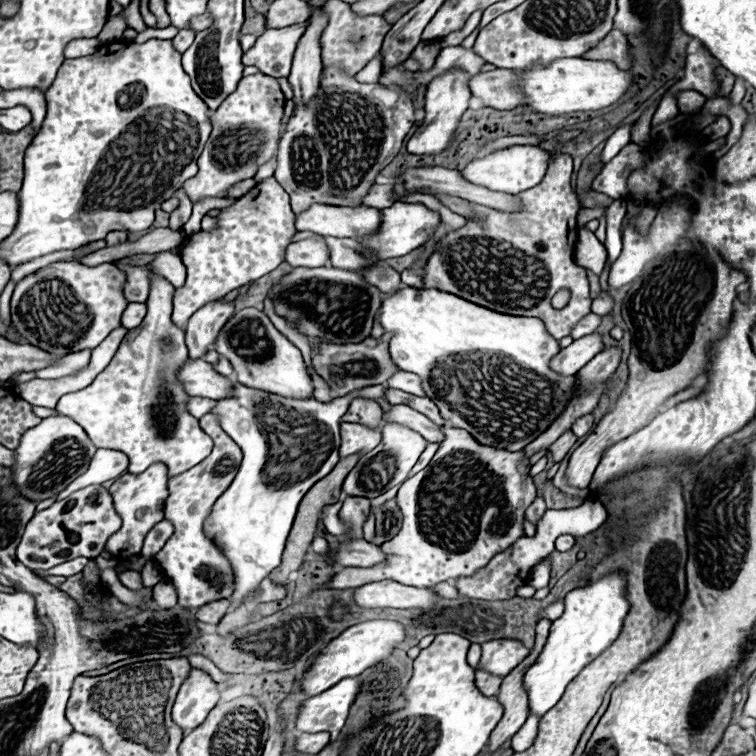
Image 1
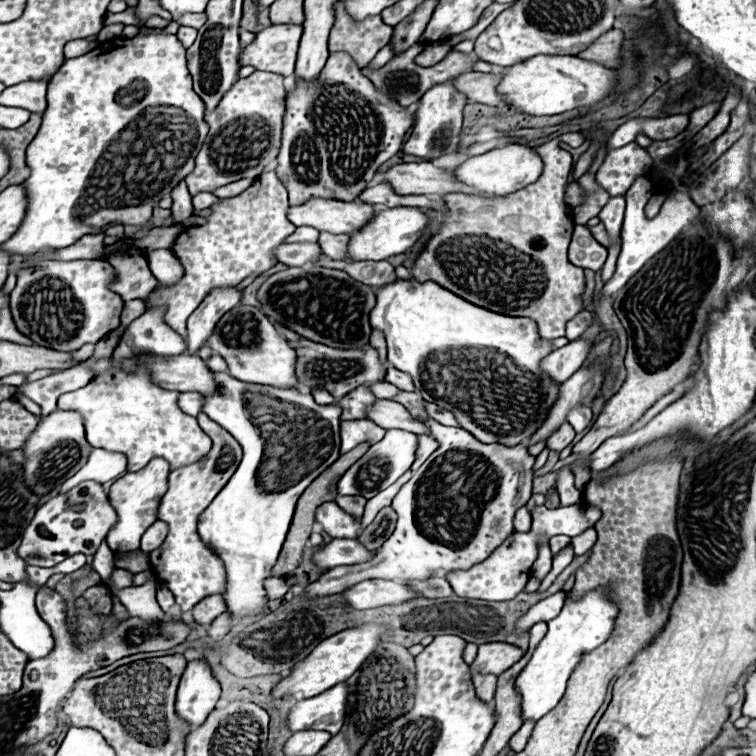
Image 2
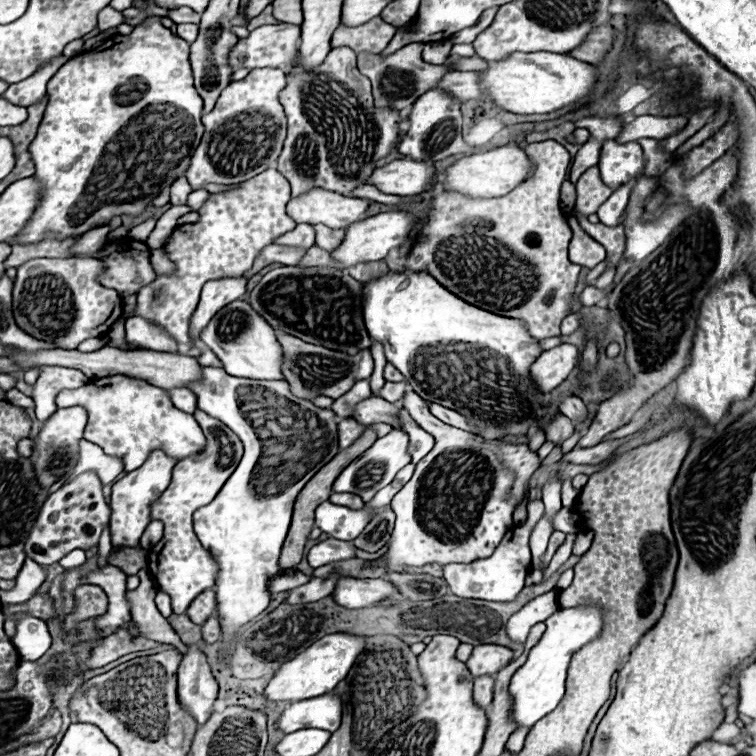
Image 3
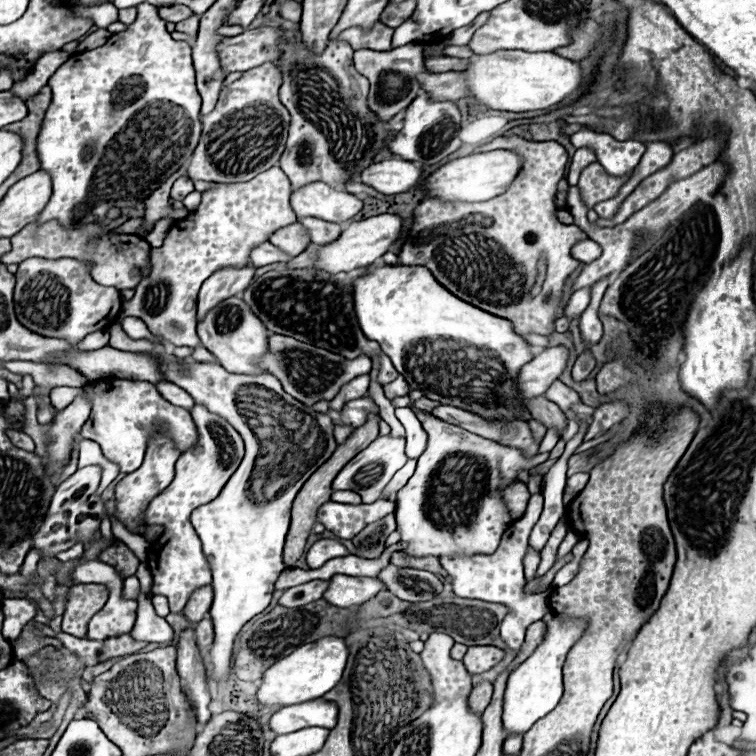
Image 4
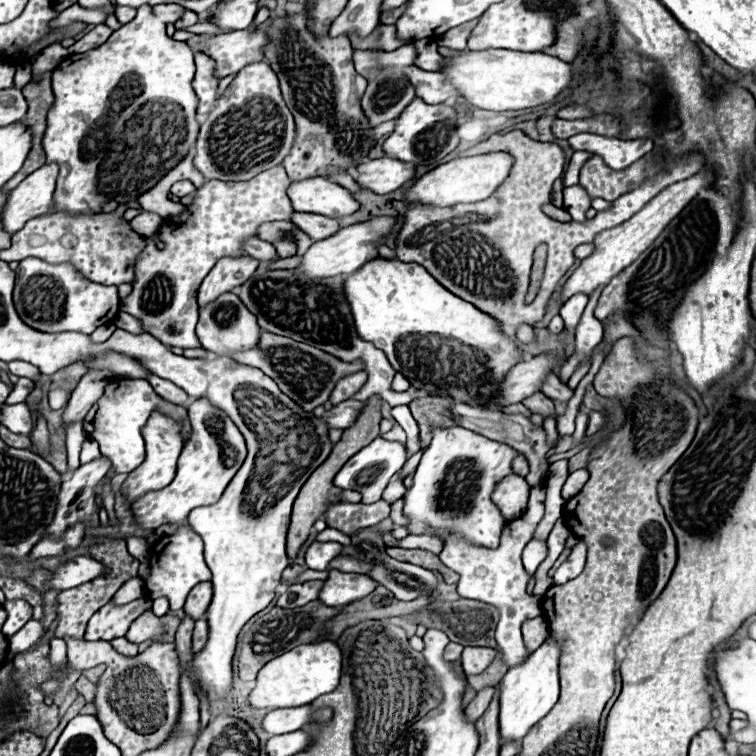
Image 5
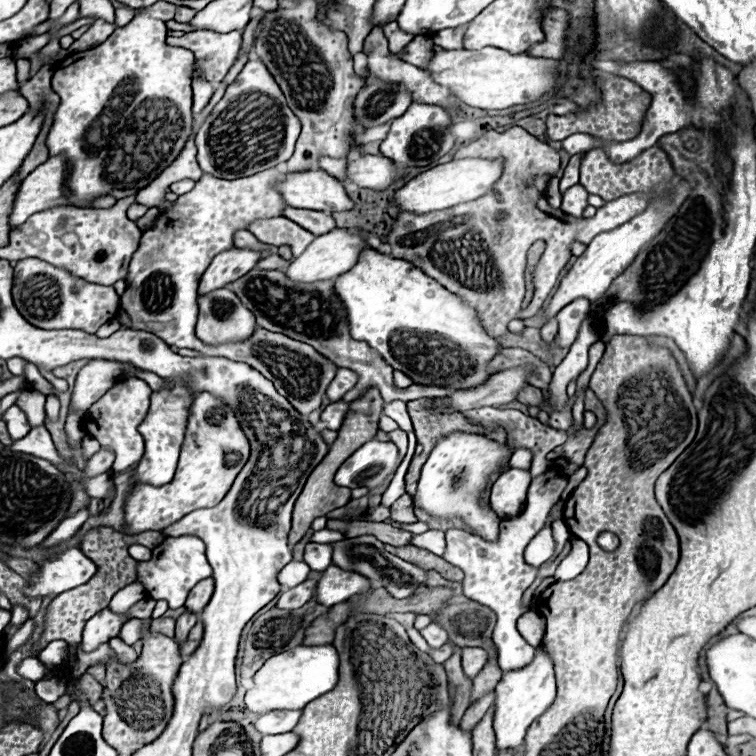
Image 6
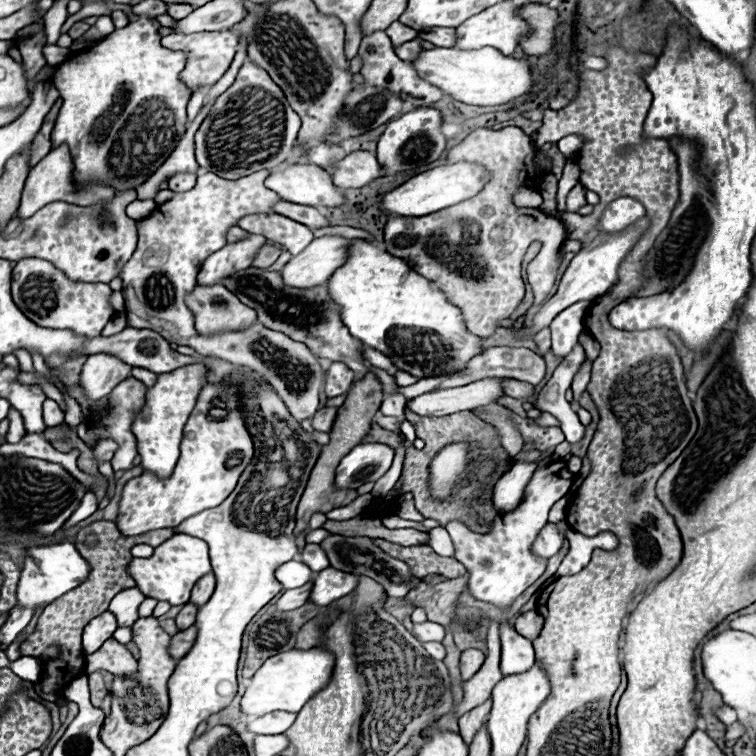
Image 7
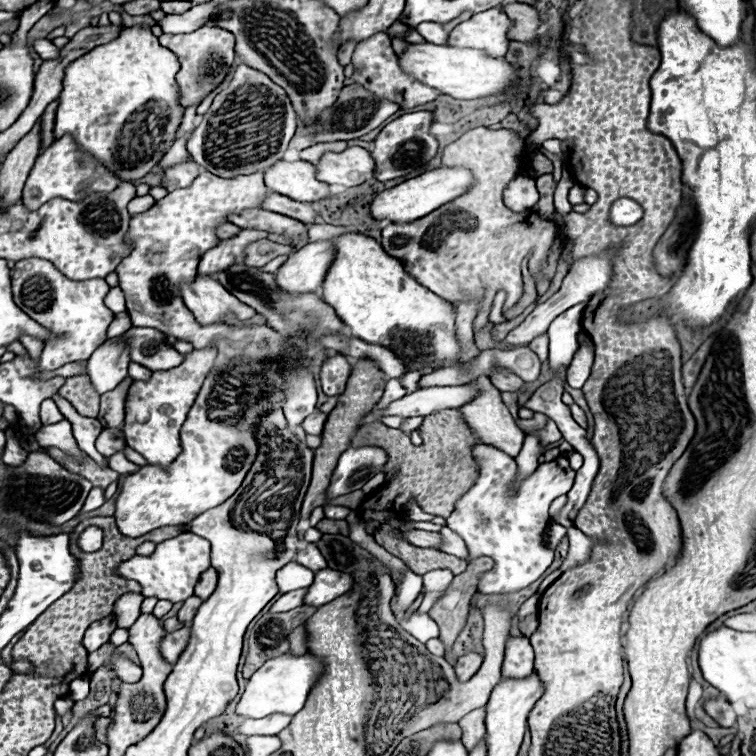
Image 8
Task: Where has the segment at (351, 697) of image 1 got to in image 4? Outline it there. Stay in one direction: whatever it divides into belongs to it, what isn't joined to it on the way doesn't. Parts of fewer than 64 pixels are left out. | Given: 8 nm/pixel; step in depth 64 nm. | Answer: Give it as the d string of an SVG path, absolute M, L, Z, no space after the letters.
M322 698L284 706L270 718L270 728L276 734L288 734L310 726L320 726L332 730L338 720L338 706Z

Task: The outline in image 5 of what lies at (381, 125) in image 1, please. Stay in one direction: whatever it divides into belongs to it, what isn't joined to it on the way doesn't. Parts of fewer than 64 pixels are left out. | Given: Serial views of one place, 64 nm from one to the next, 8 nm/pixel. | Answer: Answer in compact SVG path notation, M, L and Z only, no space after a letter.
M306 10L272 20L266 32L270 42L264 46L264 54L280 78L282 98L296 122L292 150L282 162L286 174L298 182L314 176L328 178L328 166L352 170L362 158L368 158L374 140L370 138L372 126L360 106L366 80L352 66L350 40L344 34L336 38L312 36L306 28Z

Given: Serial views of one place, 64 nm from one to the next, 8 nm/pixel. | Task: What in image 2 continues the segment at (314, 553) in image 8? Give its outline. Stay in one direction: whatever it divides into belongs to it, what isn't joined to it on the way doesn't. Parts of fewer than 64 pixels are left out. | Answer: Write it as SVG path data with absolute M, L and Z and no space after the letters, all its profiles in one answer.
M336 538L314 554L314 562L322 568L336 568L336 566L352 566L352 564L364 564L376 556L374 550L368 550L358 540L350 538Z

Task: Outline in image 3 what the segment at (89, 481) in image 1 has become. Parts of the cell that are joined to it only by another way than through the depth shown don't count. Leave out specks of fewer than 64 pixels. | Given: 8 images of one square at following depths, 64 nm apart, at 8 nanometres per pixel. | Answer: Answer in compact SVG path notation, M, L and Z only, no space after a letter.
M82 440L80 442L80 462L74 474L66 482L72 482L76 476L84 472L94 472L102 484L110 484L124 472L124 464L116 456L114 458L108 456L100 446L94 446L94 444L88 444L88 440Z

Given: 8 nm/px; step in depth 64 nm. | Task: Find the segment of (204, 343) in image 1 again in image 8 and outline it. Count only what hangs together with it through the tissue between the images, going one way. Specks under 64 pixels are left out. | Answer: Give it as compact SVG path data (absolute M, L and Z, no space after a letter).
M244 228L238 236L234 236L234 240L222 240L216 248L212 248L212 252L206 252L202 256L198 274L214 276L218 272L228 270L234 264L244 264L248 244L262 240L262 238L268 238L268 232L256 232L256 230Z

